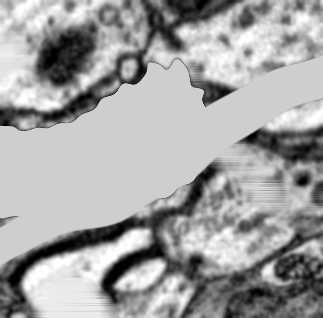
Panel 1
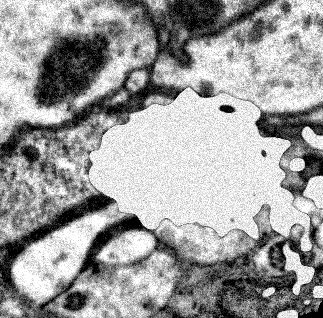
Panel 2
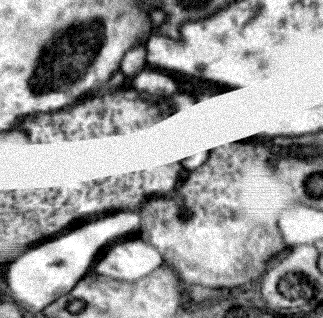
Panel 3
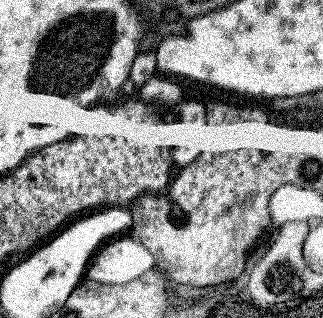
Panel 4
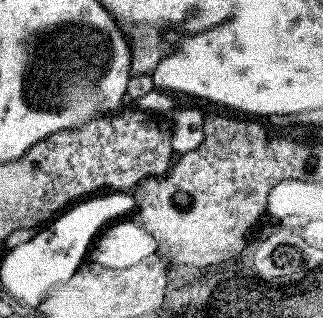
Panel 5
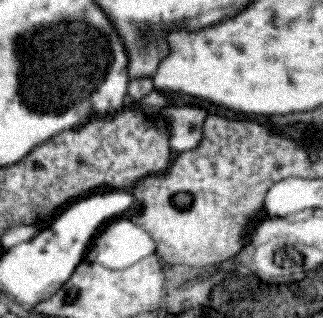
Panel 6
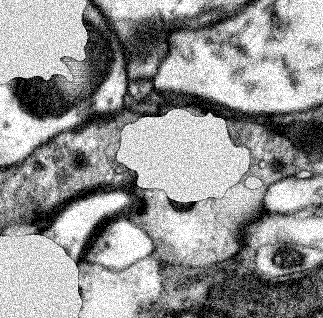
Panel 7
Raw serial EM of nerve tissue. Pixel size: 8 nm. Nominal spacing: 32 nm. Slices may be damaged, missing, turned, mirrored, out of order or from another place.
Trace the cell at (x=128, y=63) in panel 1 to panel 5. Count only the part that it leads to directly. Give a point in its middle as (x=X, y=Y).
(x=137, y=87)

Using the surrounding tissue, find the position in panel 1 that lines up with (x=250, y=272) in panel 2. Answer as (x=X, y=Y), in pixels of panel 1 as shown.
(x=256, y=283)

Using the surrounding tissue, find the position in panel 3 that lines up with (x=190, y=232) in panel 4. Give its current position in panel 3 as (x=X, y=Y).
(x=198, y=228)

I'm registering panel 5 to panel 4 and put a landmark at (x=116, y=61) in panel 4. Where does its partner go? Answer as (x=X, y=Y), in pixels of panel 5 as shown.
(x=113, y=77)

